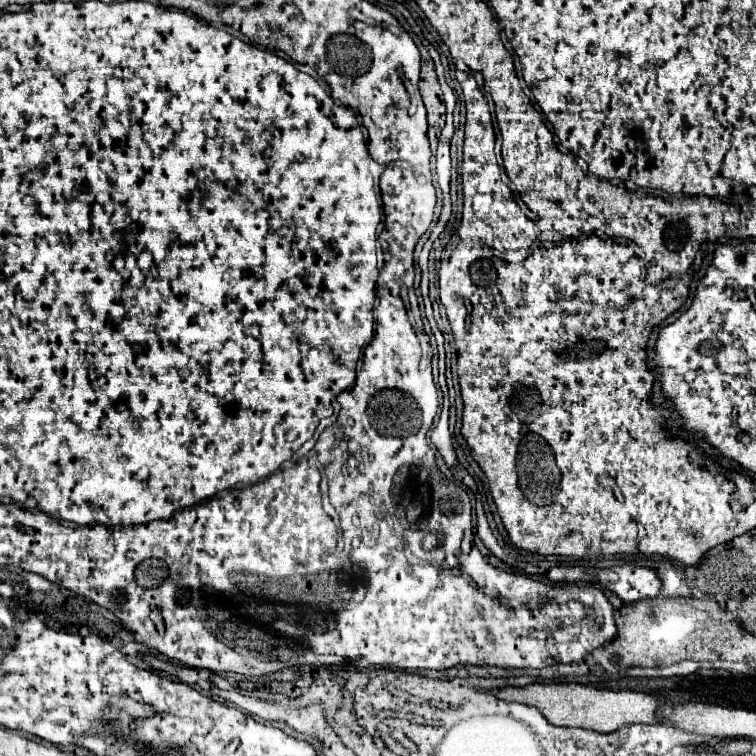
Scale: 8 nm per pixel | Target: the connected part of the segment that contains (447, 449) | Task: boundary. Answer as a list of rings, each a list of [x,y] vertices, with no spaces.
[[[445,400],[445,406],[443,406],[443,412],[439,416],[439,422],[437,426],[433,428],[431,432],[431,442],[435,444],[435,448],[441,452],[441,456],[445,458],[447,466],[453,468],[457,464],[457,454],[453,450],[453,444],[451,444],[451,434],[449,434],[449,428],[447,428],[447,416],[449,416],[449,406],[447,406],[447,400]]]

